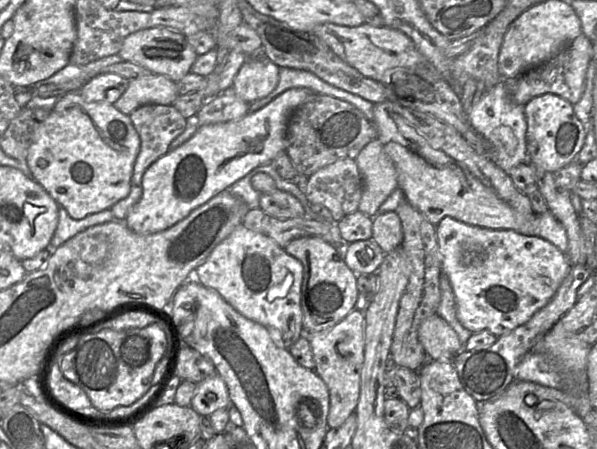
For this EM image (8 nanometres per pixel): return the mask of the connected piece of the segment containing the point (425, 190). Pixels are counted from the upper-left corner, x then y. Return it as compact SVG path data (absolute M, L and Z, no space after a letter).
M392 102L374 104L373 124L377 131L377 139L395 165L398 187L403 191L406 200L432 224L437 226L444 217L452 217L472 226L514 230L524 235L539 236L556 245L561 251L567 252L566 229L550 211L534 215L517 213L476 178L464 164L434 148L398 114L399 107Z

